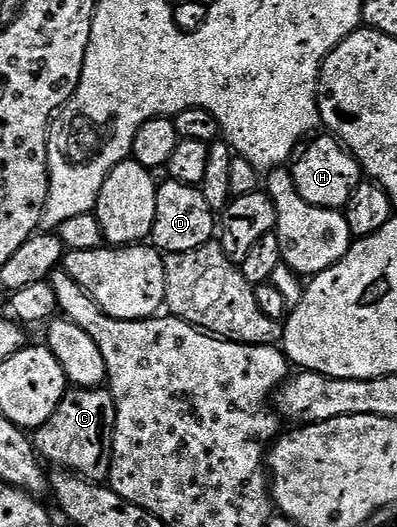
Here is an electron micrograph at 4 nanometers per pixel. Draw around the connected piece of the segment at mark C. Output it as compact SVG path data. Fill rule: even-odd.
M69 388L51 420L47 420L47 424L40 426L32 435L33 446L50 467L57 466L53 468L101 484L111 472L116 419L115 400L108 389Z

